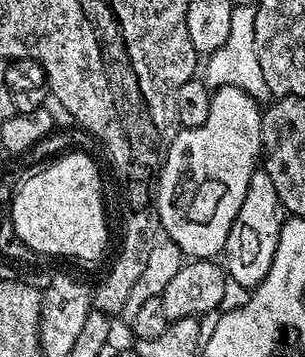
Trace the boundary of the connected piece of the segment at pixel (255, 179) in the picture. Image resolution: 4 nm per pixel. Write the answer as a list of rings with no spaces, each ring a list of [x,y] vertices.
[[[257,169],[253,177],[249,177],[245,201],[241,201],[241,209],[237,209],[237,217],[229,229],[225,248],[225,270],[234,286],[236,283],[239,287],[254,289],[261,281],[265,281],[265,273],[269,273],[269,265],[273,265],[273,257],[277,253],[277,241],[281,237],[284,222],[285,212],[281,205],[281,197],[277,197],[269,173]]]

